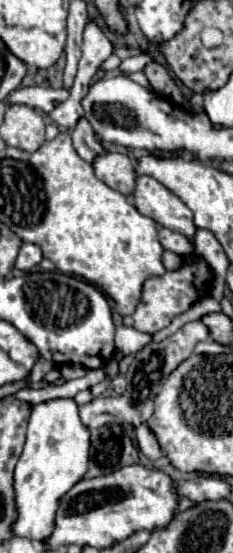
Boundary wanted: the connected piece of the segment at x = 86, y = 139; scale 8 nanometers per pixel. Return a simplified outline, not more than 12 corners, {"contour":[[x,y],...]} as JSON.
{"contour":[[86,119],[72,131],[76,153],[94,161],[108,151]]}

